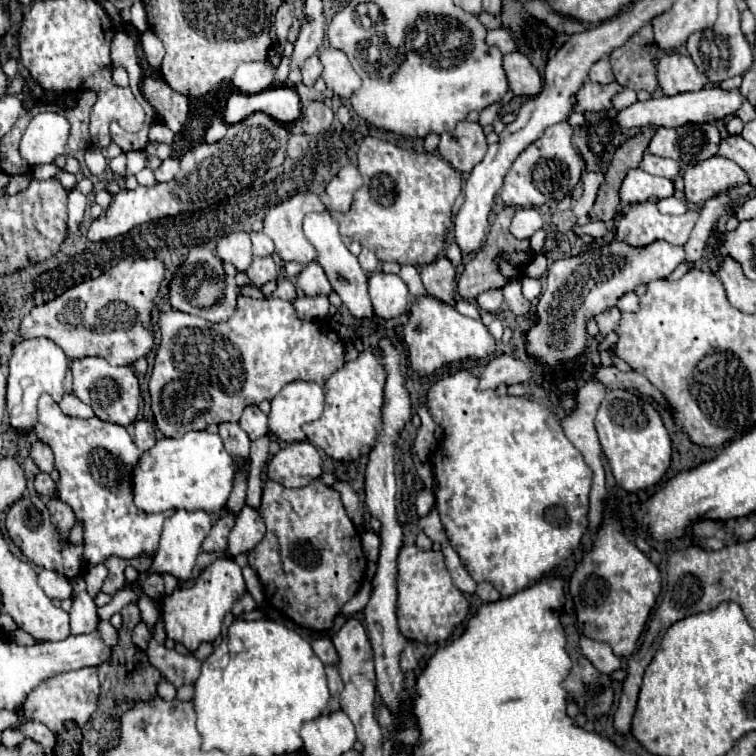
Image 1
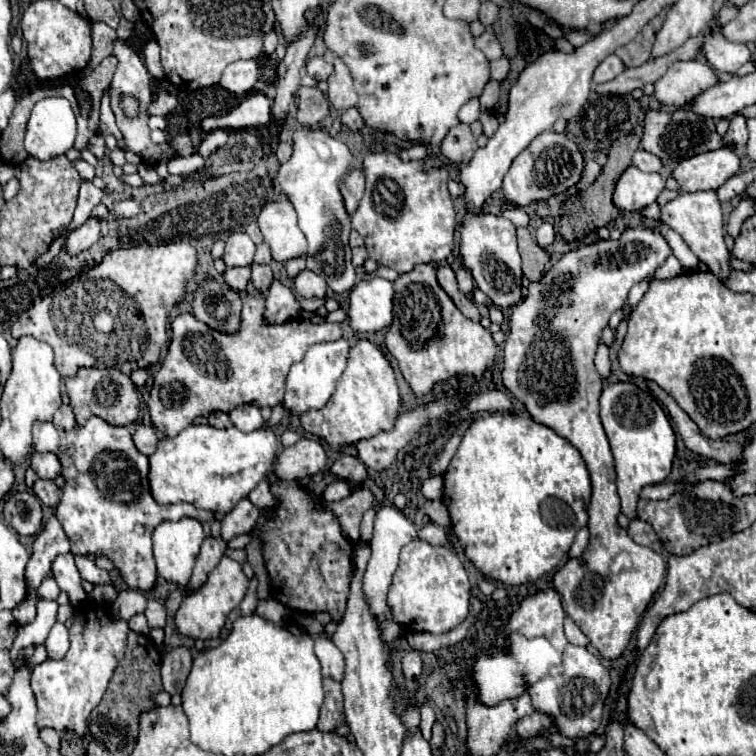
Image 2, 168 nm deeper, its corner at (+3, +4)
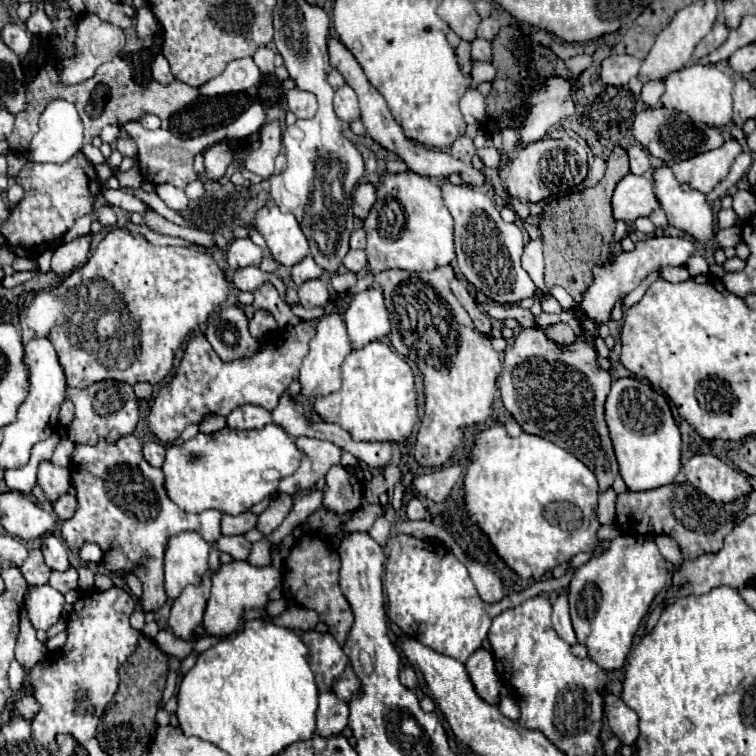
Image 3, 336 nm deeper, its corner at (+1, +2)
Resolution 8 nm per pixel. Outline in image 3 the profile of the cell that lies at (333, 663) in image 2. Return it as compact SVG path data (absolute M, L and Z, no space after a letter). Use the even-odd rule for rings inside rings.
M347 666L347 668L343 670L343 674L335 680L333 692L335 692L337 696L343 696L343 700L349 702L349 698L351 698L357 690L359 690L359 682L355 680L355 672L353 672L351 666Z

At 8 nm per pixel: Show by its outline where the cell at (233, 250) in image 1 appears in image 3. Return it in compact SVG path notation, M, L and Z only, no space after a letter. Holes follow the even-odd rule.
M237 238L229 244L229 254L227 254L227 264L229 268L245 268L245 266L259 266L263 258L263 250L253 244L249 238Z

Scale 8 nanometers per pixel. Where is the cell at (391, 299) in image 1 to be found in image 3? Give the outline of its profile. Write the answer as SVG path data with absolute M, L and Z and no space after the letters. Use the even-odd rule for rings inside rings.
M367 288L355 294L349 300L343 320L355 348L385 338L389 334L389 312L385 308L383 292L379 288Z

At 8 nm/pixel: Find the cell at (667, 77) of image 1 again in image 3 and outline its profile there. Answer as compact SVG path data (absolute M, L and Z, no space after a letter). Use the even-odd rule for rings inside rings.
M691 64L683 70L671 72L665 78L665 92L661 96L661 104L665 108L673 108L677 112L687 114L695 122L711 124L711 126L725 126L731 122L731 92L733 92L733 82L729 76L725 76L721 70L715 66L703 66L703 64Z

